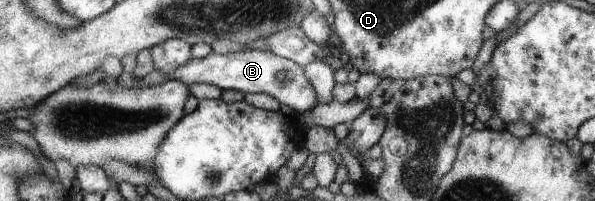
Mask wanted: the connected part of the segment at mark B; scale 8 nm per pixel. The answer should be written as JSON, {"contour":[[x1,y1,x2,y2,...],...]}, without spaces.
{"contour":[[259,49,236,51,230,54,211,52,202,59,192,58,186,64,165,73,170,80,183,82,187,87,191,84,206,83,220,88,220,90,240,90,240,92,264,92,286,104,294,110,296,117,305,110,312,111,319,104,316,91,308,78,304,67,298,66,292,60]]}

